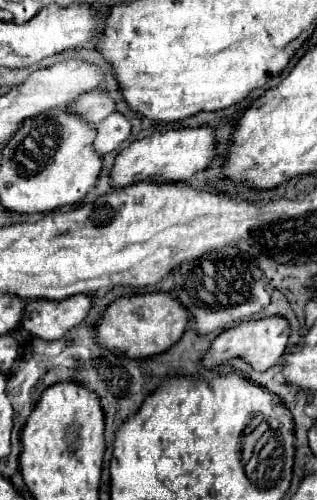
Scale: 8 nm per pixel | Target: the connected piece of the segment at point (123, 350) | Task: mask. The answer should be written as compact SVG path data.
M170 293L120 297L102 313L102 319L96 325L96 339L102 347L114 351L116 355L144 359L168 351L184 335L190 319L192 317L188 317L184 305L180 305L180 301L176 301Z

